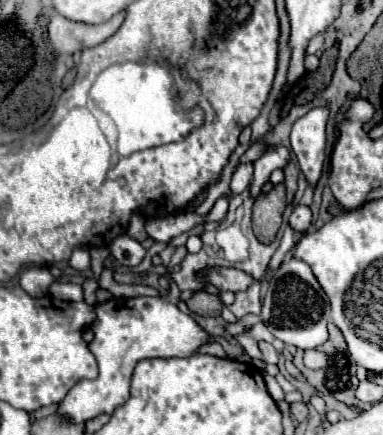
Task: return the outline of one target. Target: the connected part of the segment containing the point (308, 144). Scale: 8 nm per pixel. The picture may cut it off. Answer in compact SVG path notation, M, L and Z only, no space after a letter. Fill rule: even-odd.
M314 108L292 126L292 150L298 158L300 170L308 182L308 186L316 188L322 162L324 162L324 146L326 146L326 122L328 108Z

